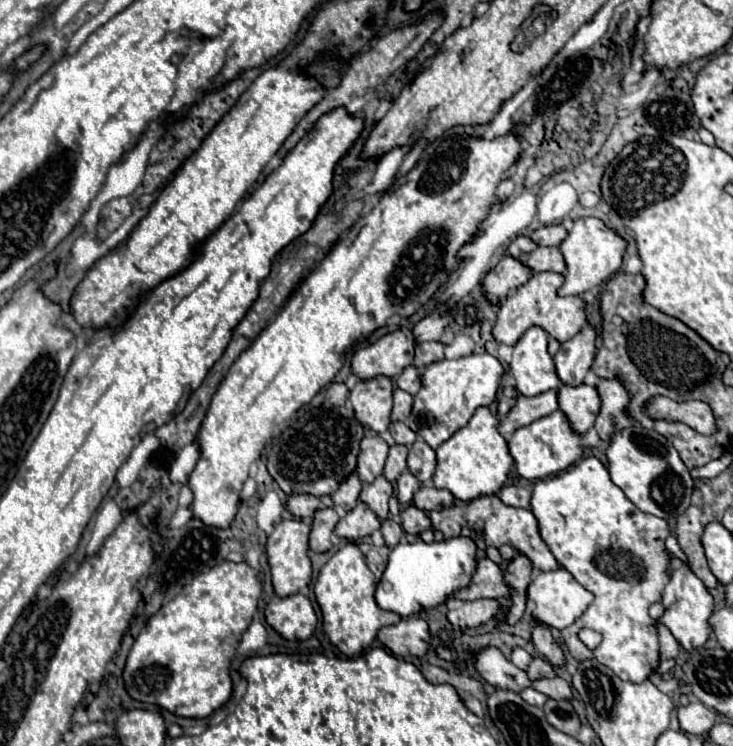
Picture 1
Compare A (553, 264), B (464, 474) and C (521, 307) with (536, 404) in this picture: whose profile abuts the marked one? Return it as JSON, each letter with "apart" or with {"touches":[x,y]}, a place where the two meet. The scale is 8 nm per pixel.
{"A":"apart","B":{"touches":[500,431]},"C":"apart"}

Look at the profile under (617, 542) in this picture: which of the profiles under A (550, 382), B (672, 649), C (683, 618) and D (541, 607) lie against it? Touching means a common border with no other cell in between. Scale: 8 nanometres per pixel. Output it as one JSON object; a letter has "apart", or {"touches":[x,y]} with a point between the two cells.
{"A":"apart","B":{"touches":[658,640]},"C":{"touches":[670,578]},"D":{"touches":[582,587]}}

